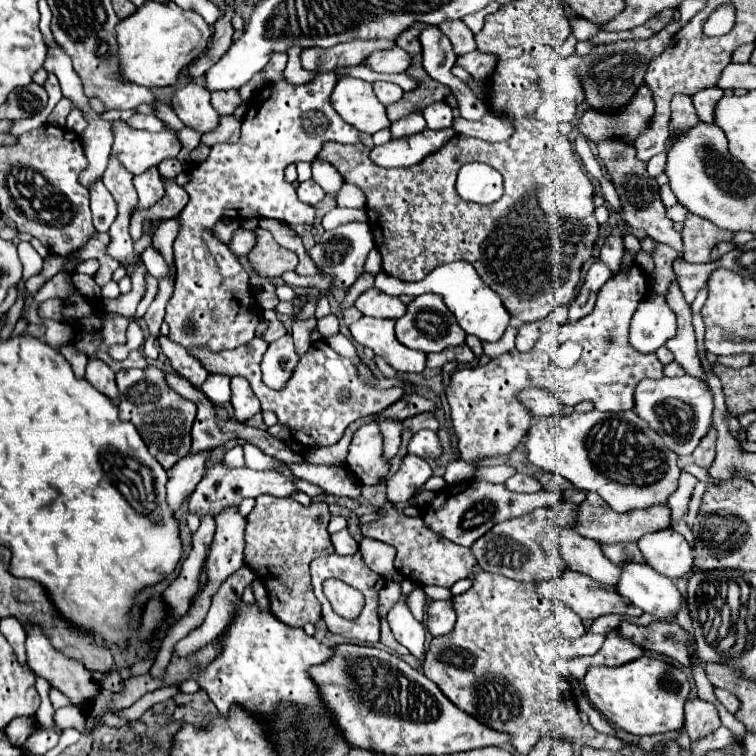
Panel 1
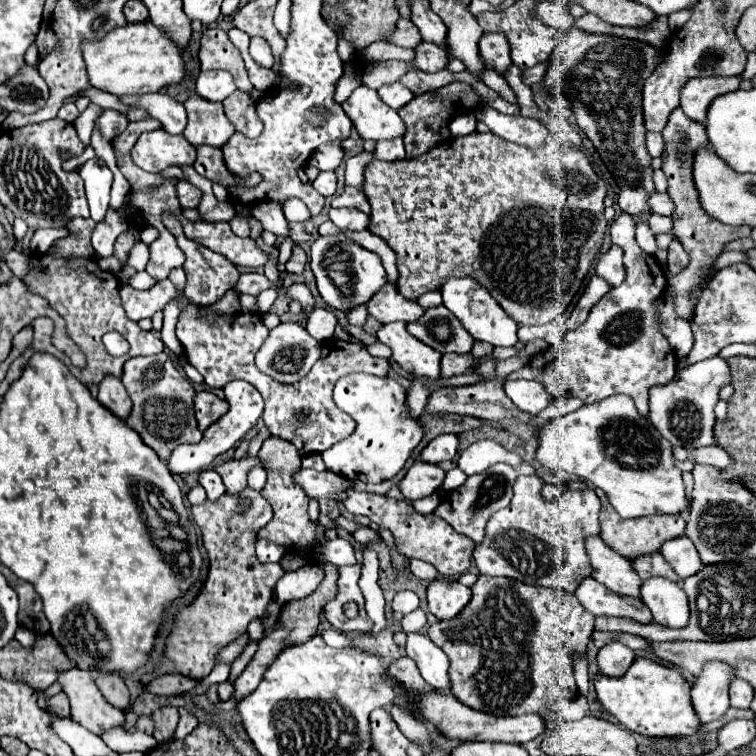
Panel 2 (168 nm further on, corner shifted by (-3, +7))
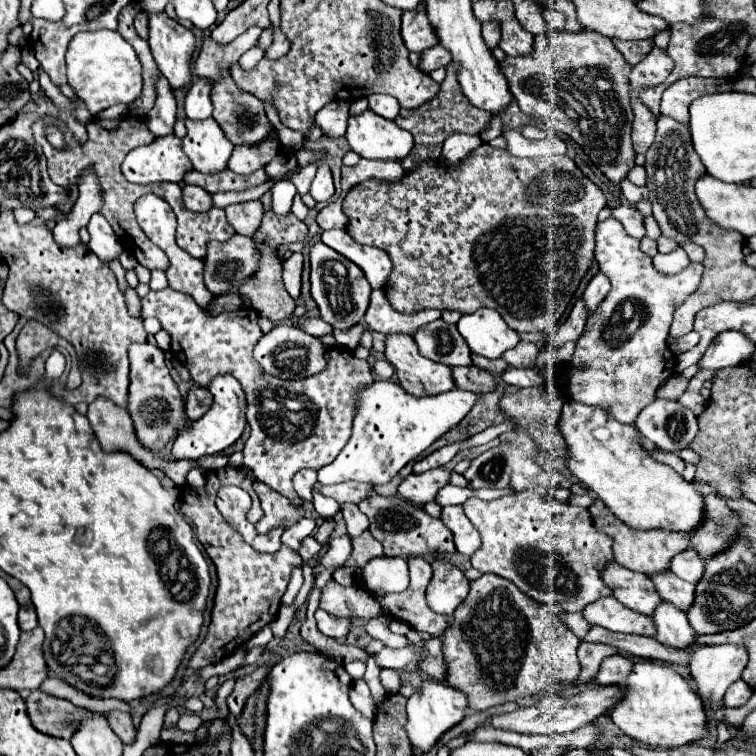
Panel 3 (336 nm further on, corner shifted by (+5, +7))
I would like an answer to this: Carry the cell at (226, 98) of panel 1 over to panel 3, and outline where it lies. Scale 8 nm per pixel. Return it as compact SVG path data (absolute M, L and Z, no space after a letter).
M251 27L249 31L245 31L243 35L239 35L235 41L227 45L213 43L211 37L205 37L199 57L195 61L195 73L201 77L223 79L223 73L231 71L231 67L239 61L239 57L257 43L259 35L261 35L261 29Z

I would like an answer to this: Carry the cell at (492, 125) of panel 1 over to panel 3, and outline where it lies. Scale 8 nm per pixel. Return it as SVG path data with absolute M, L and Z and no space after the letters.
M505 129L503 139L507 141L507 151L515 157L547 157L565 153L565 141L559 137L549 137L549 141L527 139L519 129Z

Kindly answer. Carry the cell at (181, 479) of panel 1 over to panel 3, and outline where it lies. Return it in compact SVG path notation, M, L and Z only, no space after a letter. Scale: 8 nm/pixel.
M217 375L209 383L207 389L213 395L213 405L201 419L191 421L187 431L181 431L177 435L177 439L173 441L173 453L171 453L171 459L175 459L175 461L179 461L179 459L201 459L205 455L221 453L223 449L227 449L229 445L233 445L241 437L241 433L247 425L245 391L241 389L241 383L233 375Z

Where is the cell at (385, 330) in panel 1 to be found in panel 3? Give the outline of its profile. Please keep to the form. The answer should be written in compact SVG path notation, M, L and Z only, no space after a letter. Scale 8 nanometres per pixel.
M387 335L385 357L395 365L399 385L409 395L437 395L455 387L449 367L423 357L409 335Z

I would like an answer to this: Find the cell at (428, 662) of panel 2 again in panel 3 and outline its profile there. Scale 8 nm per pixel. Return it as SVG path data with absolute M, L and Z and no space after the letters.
M423 679L421 687L407 701L405 729L407 729L409 741L415 747L419 747L423 753L427 753L447 729L451 729L455 723L459 723L465 717L465 707L467 707L467 697L459 689L453 689L435 679Z

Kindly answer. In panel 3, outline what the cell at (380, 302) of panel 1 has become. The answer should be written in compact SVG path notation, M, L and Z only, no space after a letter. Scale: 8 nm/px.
M375 289L371 293L371 303L365 313L365 323L369 329L379 333L407 333L413 335L419 327L435 321L441 317L439 309L425 309L417 311L417 315L401 315L399 311L393 311L393 305L389 299L385 299L383 289Z

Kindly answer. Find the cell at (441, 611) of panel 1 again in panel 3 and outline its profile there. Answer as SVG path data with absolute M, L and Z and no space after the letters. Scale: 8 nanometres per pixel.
M435 559L433 577L427 585L427 605L441 615L453 615L457 605L469 593L469 581L463 571L445 559Z

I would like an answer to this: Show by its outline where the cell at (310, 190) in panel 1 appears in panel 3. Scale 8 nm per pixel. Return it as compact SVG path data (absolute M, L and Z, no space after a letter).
M319 165L317 169L317 175L311 183L311 195L315 201L323 201L327 203L331 199L331 195L335 193L335 187L333 187L333 177L331 177L331 171L327 165Z

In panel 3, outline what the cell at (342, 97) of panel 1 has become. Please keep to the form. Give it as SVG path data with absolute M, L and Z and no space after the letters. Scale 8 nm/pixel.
M369 109L349 117L345 137L351 149L367 159L399 161L413 149L413 137L409 131L397 127L397 123L389 119L373 115Z

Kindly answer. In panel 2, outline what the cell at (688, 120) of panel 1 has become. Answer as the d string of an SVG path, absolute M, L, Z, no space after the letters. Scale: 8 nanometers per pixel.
M679 107L669 115L667 127L663 129L663 139L665 139L665 151L663 151L663 173L667 177L667 193L671 197L671 201L675 203L675 211L671 215L673 219L673 233L677 237L677 241L683 245L683 249L689 253L691 263L673 279L669 279L669 287L671 287L671 297L673 297L673 305L675 305L675 313L685 319L691 321L693 319L693 311L697 301L691 299L691 293L695 287L705 285L713 275L715 275L715 261L717 257L723 253L723 247L739 237L751 237L751 229L749 227L731 227L725 225L717 219L713 219L711 215L705 213L705 209L701 207L699 201L699 193L695 189L693 183L693 157L699 149L705 149L709 145L707 135L705 135L705 127L699 123L693 123Z

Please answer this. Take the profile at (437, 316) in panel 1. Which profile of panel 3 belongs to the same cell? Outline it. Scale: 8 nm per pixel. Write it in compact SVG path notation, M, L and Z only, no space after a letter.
M443 319L427 323L421 331L417 331L417 335L413 335L413 339L419 347L419 353L433 361L445 363L449 367L471 363L469 345L459 335L457 327Z

